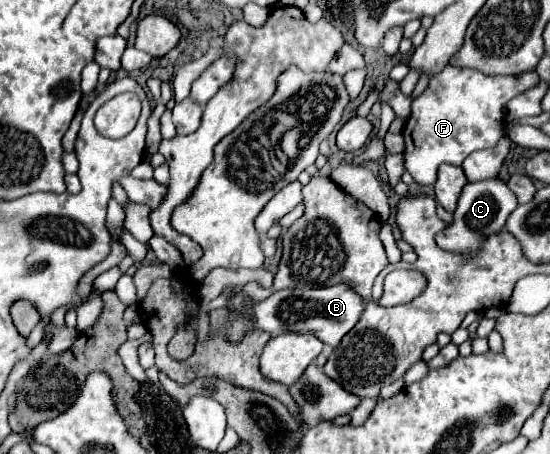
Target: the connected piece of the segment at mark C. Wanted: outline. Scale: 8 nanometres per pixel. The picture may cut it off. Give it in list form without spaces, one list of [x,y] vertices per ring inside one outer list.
[[[500,177],[484,179],[484,181],[478,181],[478,183],[466,183],[464,193],[458,201],[458,207],[454,211],[454,221],[442,233],[438,233],[436,241],[446,251],[470,255],[470,253],[478,251],[480,243],[486,237],[498,233],[506,225],[508,215],[516,207],[518,207],[518,201],[514,199],[514,193],[506,187],[506,183]]]

